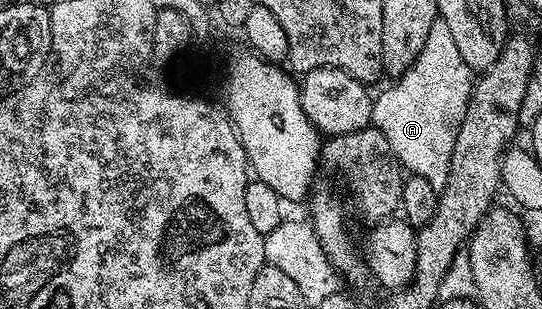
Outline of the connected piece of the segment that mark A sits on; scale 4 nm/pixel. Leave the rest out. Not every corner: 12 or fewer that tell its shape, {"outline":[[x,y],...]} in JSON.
{"outline":[[435,19],[371,124],[435,193],[448,187],[473,69]]}

